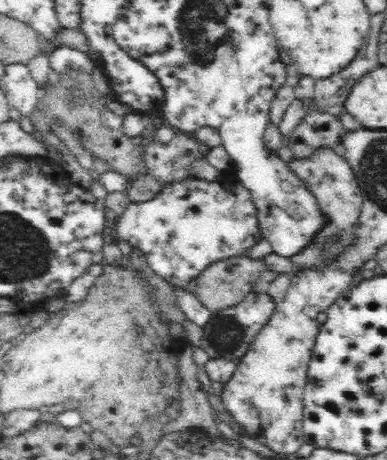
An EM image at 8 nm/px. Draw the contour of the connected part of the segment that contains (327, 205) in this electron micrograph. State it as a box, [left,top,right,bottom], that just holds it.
[290,148,363,270]

